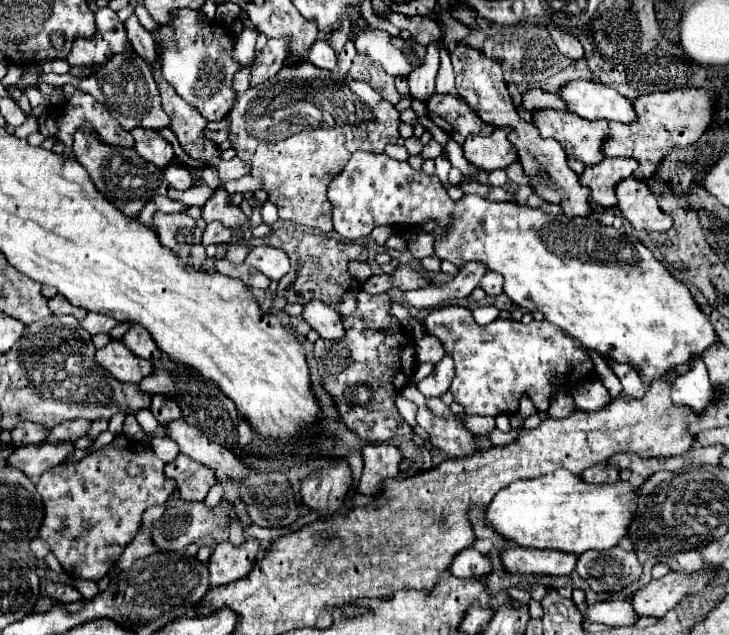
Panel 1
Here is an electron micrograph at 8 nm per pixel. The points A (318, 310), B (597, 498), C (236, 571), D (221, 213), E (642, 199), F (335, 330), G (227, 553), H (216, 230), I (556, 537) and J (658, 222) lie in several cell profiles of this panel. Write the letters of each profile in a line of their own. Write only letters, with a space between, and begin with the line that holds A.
A F
B I
C G
D
E J
H

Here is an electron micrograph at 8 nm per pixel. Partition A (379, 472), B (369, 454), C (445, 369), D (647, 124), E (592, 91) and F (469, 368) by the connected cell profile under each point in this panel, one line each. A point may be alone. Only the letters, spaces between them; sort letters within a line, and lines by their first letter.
A B
C
D
E
F

